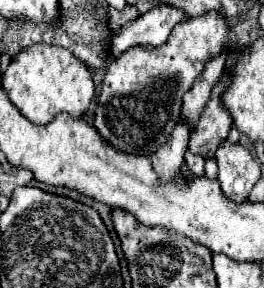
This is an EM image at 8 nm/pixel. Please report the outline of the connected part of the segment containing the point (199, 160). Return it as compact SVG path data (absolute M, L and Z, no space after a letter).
M186 151L184 153L184 165L194 175L202 175L204 173L204 157L200 157L200 155L192 155L190 151Z

